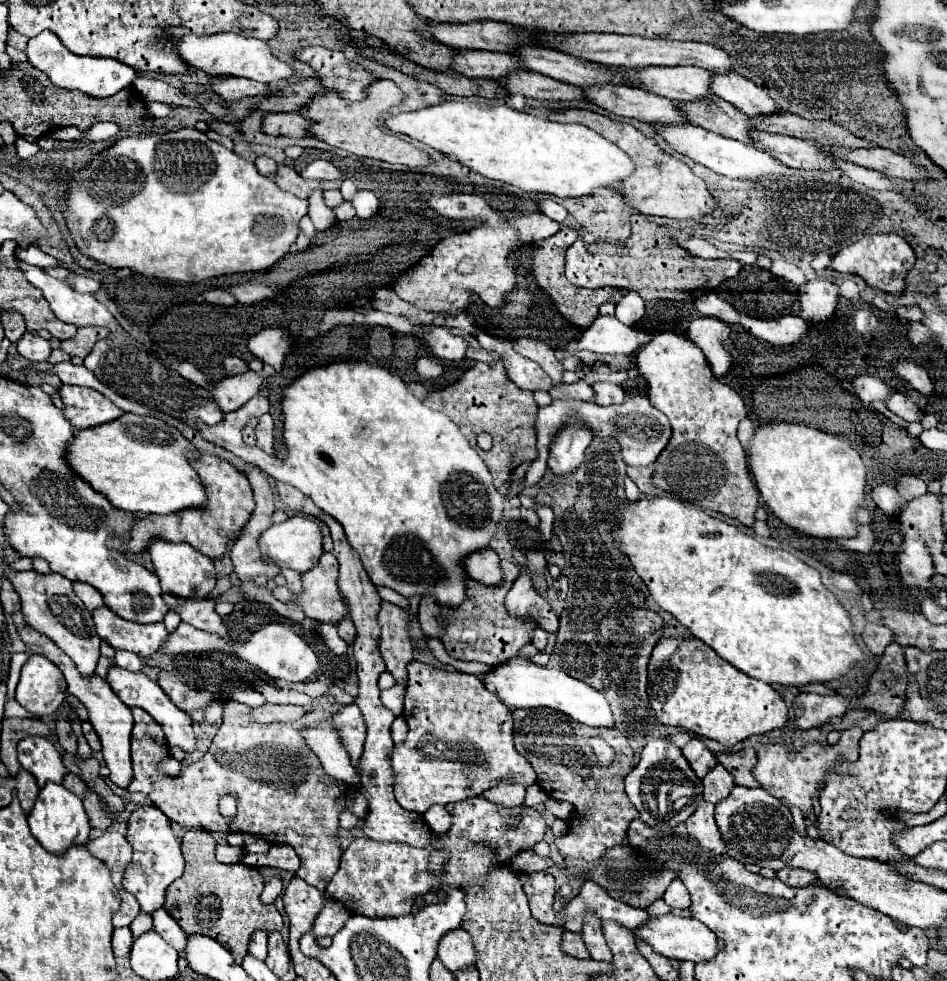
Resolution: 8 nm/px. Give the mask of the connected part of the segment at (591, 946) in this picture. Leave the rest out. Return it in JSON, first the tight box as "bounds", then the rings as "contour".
{"bounds":[582,912,612,962],"contour":[[[588,912],[584,916],[584,926],[582,926],[582,938],[584,938],[584,944],[590,952],[590,956],[594,960],[602,960],[602,962],[610,962],[612,960],[612,954],[610,954],[610,948],[604,940],[604,934],[602,934],[602,920],[598,916],[594,916],[592,912]]]}

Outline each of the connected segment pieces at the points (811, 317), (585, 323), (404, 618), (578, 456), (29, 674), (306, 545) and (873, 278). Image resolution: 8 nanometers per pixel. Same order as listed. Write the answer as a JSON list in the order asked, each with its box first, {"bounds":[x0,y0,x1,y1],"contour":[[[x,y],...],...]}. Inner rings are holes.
[{"bounds":[798,280,838,322],"contour":[[[810,280],[798,288],[800,318],[808,322],[824,322],[832,316],[838,300],[838,286],[830,280]]]},{"bounds":[532,228,622,328],"contour":[[[562,228],[558,234],[554,234],[548,240],[542,240],[540,246],[534,250],[534,258],[532,258],[532,268],[534,268],[534,278],[536,282],[550,294],[550,298],[554,300],[556,308],[560,310],[560,314],[574,322],[580,328],[588,328],[594,318],[598,316],[598,308],[606,302],[606,300],[614,300],[618,302],[622,298],[622,294],[614,288],[598,288],[598,290],[584,290],[580,286],[574,286],[572,282],[564,280],[564,246],[572,246],[572,242],[576,242],[578,232],[572,228]]]},{"bounds":[378,602,412,686],"contour":[[[382,602],[378,622],[382,628],[380,652],[386,662],[386,670],[394,680],[406,686],[406,666],[412,662],[412,642],[408,638],[408,614],[390,602]]]},{"bounds":[548,422,592,474],"contour":[[[572,422],[568,430],[562,430],[556,434],[550,446],[550,456],[548,456],[548,468],[556,474],[568,474],[576,470],[582,464],[584,452],[592,442],[592,430],[586,426],[580,426],[580,422]]]},{"bounds":[16,654,66,716],"contour":[[[32,654],[22,666],[16,700],[36,716],[54,714],[66,698],[66,682],[58,666],[48,658]]]},{"bounds":[260,516,322,572],"contour":[[[292,516],[282,524],[272,524],[262,536],[260,536],[260,552],[266,562],[272,562],[280,568],[292,568],[298,572],[308,572],[316,566],[320,560],[322,550],[322,532],[316,522],[304,518],[304,516]]]},{"bounds":[830,234,916,296],"contour":[[[878,234],[878,236],[864,236],[856,244],[850,244],[842,248],[830,262],[830,268],[840,274],[856,274],[860,276],[868,286],[884,290],[892,296],[898,296],[904,292],[906,274],[912,270],[916,262],[916,254],[910,248],[910,244],[896,234]]]}]

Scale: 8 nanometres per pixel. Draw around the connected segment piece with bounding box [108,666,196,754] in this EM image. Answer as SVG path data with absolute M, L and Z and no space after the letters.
M110 666L110 672L108 672L108 684L110 688L114 690L114 694L128 706L128 708L142 708L146 710L164 730L164 736L166 736L166 742L170 746L178 746L182 748L186 754L194 752L196 750L196 734L192 730L192 719L185 712L182 712L180 708L174 706L174 702L164 694L164 690L152 682L144 672L128 672L124 668L118 668L118 666Z

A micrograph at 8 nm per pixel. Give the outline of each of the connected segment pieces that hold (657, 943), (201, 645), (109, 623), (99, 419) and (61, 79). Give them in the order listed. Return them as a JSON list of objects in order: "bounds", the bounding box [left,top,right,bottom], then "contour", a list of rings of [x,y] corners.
[{"bounds":[636,914,718,962],"contour":[[[664,914],[660,918],[648,918],[638,930],[636,938],[644,940],[650,944],[656,954],[666,956],[666,958],[676,958],[676,960],[692,960],[692,962],[704,962],[716,956],[718,946],[716,946],[716,934],[706,928],[702,922],[696,922],[696,918],[680,918],[672,914]]]},{"bounds":[160,622,230,654],"contour":[[[180,622],[180,626],[168,636],[168,642],[164,642],[164,646],[160,648],[162,654],[186,654],[186,652],[208,652],[208,650],[220,650],[230,654],[230,646],[222,638],[198,630],[186,622]]]},{"bounds":[92,606,168,658],"contour":[[[100,606],[92,612],[96,634],[106,640],[114,650],[128,650],[140,654],[142,658],[158,652],[168,632],[162,622],[158,624],[136,624],[118,618],[108,606]]]},{"bounds":[60,386,122,428],"contour":[[[62,386],[60,396],[64,402],[64,416],[72,422],[72,428],[92,428],[110,420],[116,420],[122,410],[116,408],[104,394],[92,388]]]},{"bounds":[26,30,136,98],"contour":[[[44,30],[38,36],[28,40],[26,56],[28,56],[28,62],[34,68],[48,74],[48,78],[50,78],[50,82],[54,86],[80,90],[80,92],[90,94],[94,98],[114,96],[122,88],[130,86],[134,82],[134,78],[136,78],[134,70],[130,66],[124,66],[122,62],[116,62],[114,58],[92,58],[92,56],[82,56],[80,58],[80,56],[72,54],[68,48],[64,48],[60,38],[56,38],[56,34],[52,34],[50,30]]]}]

